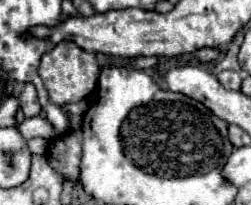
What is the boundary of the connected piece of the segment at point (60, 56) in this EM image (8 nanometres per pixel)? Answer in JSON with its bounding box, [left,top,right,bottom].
[38,41,100,107]

